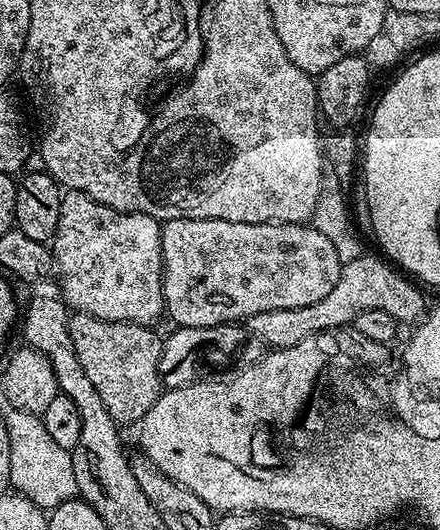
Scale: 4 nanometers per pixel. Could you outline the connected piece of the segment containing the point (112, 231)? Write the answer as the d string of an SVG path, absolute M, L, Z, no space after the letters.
M67 190L62 196L60 221L56 225L56 233L52 240L52 263L56 268L56 275L58 271L58 283L62 286L61 298L67 308L73 309L75 312L91 315L92 317L100 317L104 321L124 321L125 323L135 323L145 327L157 324L157 319L163 318L166 310L166 301L164 289L162 288L162 223L150 215L117 211L108 205L100 205L100 201L96 201L84 193Z

